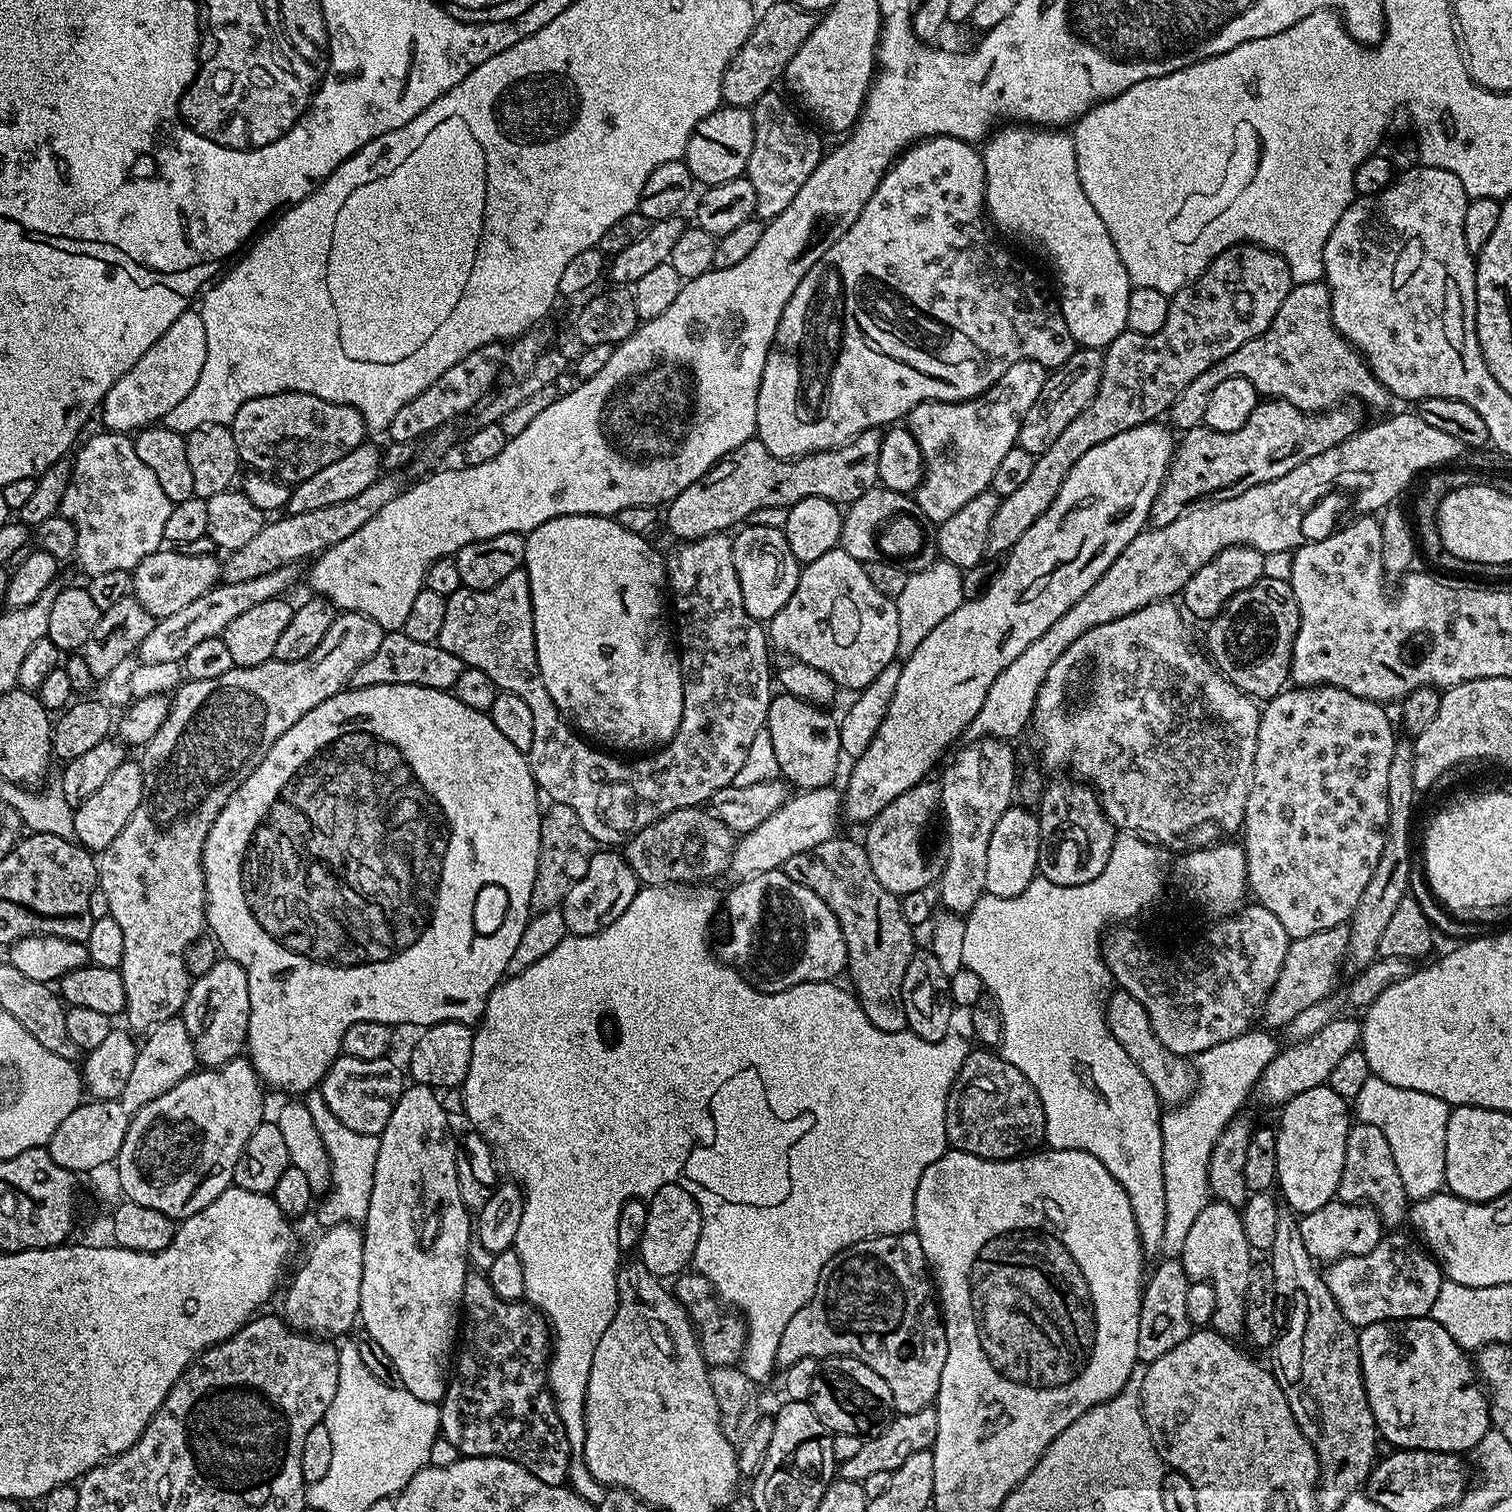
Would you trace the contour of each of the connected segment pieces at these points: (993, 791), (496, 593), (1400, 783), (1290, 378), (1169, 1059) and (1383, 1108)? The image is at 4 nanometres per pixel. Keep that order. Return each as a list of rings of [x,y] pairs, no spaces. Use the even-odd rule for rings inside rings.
[[[985,736],[982,740],[973,740],[965,743],[965,748],[953,758],[952,761],[947,761],[948,769],[944,772],[944,777],[939,777],[938,783],[940,786],[940,808],[942,809],[942,816],[944,812],[944,828],[948,831],[948,857],[944,860],[944,869],[938,872],[938,884],[940,880],[940,900],[945,909],[957,914],[967,913],[973,906],[974,902],[978,902],[978,898],[985,893],[986,886],[986,857],[988,848],[990,847],[990,837],[994,834],[994,826],[998,826],[999,820],[1002,819],[1002,814],[1006,814],[1008,808],[1013,807],[1014,793],[1018,788],[1018,767],[1016,768],[1016,756],[1012,753],[1013,745],[1005,742],[995,736]]]
[[[717,534],[715,536],[707,536],[701,540],[680,542],[675,546],[677,548],[672,553],[667,553],[666,563],[668,566],[667,587],[670,589],[670,596],[674,601],[675,615],[676,612],[680,615],[680,628],[678,624],[678,651],[680,653],[680,672],[684,676],[684,709],[682,710],[682,722],[669,744],[664,745],[655,754],[644,754],[639,758],[633,759],[636,760],[633,764],[628,761],[631,759],[621,758],[611,751],[597,750],[581,733],[575,731],[572,725],[564,719],[564,715],[560,713],[558,706],[554,706],[554,698],[550,698],[550,694],[542,682],[542,674],[538,670],[538,654],[536,653],[534,622],[532,621],[530,582],[528,581],[528,574],[523,568],[514,570],[514,574],[509,574],[506,578],[502,578],[502,582],[498,582],[498,586],[494,586],[490,590],[482,590],[479,592],[473,588],[461,586],[454,594],[446,597],[446,618],[442,622],[442,634],[438,641],[440,648],[442,650],[450,650],[450,654],[454,654],[454,658],[462,658],[462,662],[467,667],[482,670],[482,674],[487,674],[496,683],[499,691],[518,694],[518,698],[522,698],[522,702],[526,702],[526,706],[530,706],[530,714],[534,718],[534,742],[526,755],[528,757],[528,765],[532,767],[532,777],[536,780],[537,788],[548,791],[555,803],[570,806],[570,810],[574,810],[574,814],[578,814],[582,826],[586,826],[586,834],[590,834],[592,839],[600,846],[616,846],[616,843],[619,845],[622,838],[627,837],[633,832],[642,830],[654,822],[658,822],[658,818],[662,818],[679,808],[694,808],[707,805],[711,801],[712,795],[718,790],[722,790],[726,786],[736,783],[738,770],[742,770],[743,764],[746,763],[746,754],[750,754],[750,745],[754,743],[754,738],[757,736],[758,730],[765,728],[768,722],[768,707],[774,695],[774,668],[773,665],[768,665],[770,640],[766,635],[765,625],[761,621],[754,619],[750,614],[746,614],[746,606],[742,606],[742,586],[738,586],[738,574],[734,570],[734,554],[732,553],[731,539],[727,535]]]
[[[1408,738],[1397,739],[1394,758],[1390,758],[1390,774],[1386,786],[1388,787],[1389,818],[1387,819],[1384,833],[1382,855],[1379,858],[1378,867],[1374,870],[1373,878],[1362,892],[1358,905],[1352,911],[1352,917],[1348,921],[1348,959],[1347,967],[1354,972],[1359,972],[1370,961],[1379,955],[1379,945],[1382,933],[1394,914],[1395,907],[1409,891],[1410,882],[1410,830],[1414,816],[1415,796],[1418,790],[1414,786],[1414,754],[1416,749],[1413,741]]]
[[[1324,282],[1293,284],[1292,289],[1286,294],[1286,302],[1282,302],[1282,306],[1278,306],[1278,314],[1274,314],[1272,324],[1261,336],[1250,338],[1245,344],[1238,346],[1238,350],[1234,350],[1234,354],[1226,354],[1226,358],[1222,358],[1211,364],[1206,370],[1202,370],[1202,374],[1198,374],[1198,378],[1194,378],[1194,382],[1190,382],[1190,386],[1186,386],[1186,390],[1182,390],[1182,394],[1178,394],[1178,398],[1172,403],[1170,409],[1170,417],[1172,416],[1173,420],[1171,423],[1177,429],[1180,427],[1181,433],[1201,427],[1206,402],[1210,402],[1211,392],[1221,382],[1226,382],[1226,378],[1235,376],[1246,378],[1246,382],[1254,385],[1261,397],[1284,400],[1303,412],[1327,412],[1328,409],[1337,407],[1341,402],[1351,401],[1348,400],[1351,396],[1357,396],[1361,400],[1361,402],[1359,401],[1361,405],[1369,404],[1372,408],[1384,408],[1387,406],[1388,400],[1390,401],[1388,389],[1382,386],[1382,382],[1378,382],[1378,378],[1368,368],[1368,363],[1364,361],[1360,351],[1334,326],[1332,299],[1328,293],[1327,283]]]
[[[1123,990],[1113,991],[1108,997],[1104,1016],[1110,1034],[1118,1040],[1122,1050],[1130,1054],[1134,1066],[1138,1066],[1138,1070],[1146,1074],[1146,1080],[1150,1082],[1150,1086],[1154,1086],[1154,1094],[1161,1105],[1179,1106],[1195,1094],[1198,1081],[1193,1063],[1183,1056],[1175,1056],[1170,1050],[1166,1050],[1166,1046],[1162,1046],[1162,1042],[1158,1042],[1150,1026],[1150,1018],[1138,998]]]
[[[1371,1076],[1366,1078],[1362,1090],[1358,1090],[1354,1101],[1354,1116],[1359,1123],[1378,1126],[1382,1134],[1386,1134],[1386,1142],[1390,1142],[1390,1150],[1394,1153],[1394,1166],[1398,1166],[1398,1175],[1402,1178],[1402,1186],[1406,1186],[1409,1201],[1443,1193],[1446,1185],[1446,1122],[1450,1105],[1442,1098],[1434,1098],[1434,1094],[1426,1094],[1422,1090],[1406,1090],[1402,1086],[1390,1086],[1390,1082],[1382,1082],[1382,1078]]]

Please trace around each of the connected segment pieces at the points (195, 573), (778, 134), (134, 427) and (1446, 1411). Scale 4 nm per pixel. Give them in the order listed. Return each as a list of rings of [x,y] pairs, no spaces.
[[[161,548],[147,555],[132,573],[133,596],[156,619],[169,617],[214,588],[222,576],[222,564],[214,554],[184,555],[174,548]]]
[[[776,90],[762,94],[762,98],[751,105],[750,111],[754,118],[754,150],[750,150],[746,175],[754,186],[756,216],[767,222],[794,202],[794,194],[806,186],[806,178],[810,178],[819,166],[822,149],[819,134],[811,132],[800,121],[801,113],[796,113]]]
[[[189,310],[180,315],[178,322],[174,322],[174,326],[170,326],[170,330],[166,330],[166,334],[162,334],[162,338],[158,338],[158,342],[154,342],[154,346],[150,346],[150,350],[146,350],[146,354],[142,354],[142,358],[138,358],[138,362],[134,362],[134,366],[130,366],[130,370],[126,370],[118,382],[114,382],[114,386],[110,386],[98,409],[98,420],[100,416],[104,423],[101,425],[107,431],[125,434],[135,434],[142,428],[163,421],[164,416],[170,414],[170,410],[174,410],[174,406],[178,406],[178,402],[182,402],[190,390],[194,390],[194,382],[198,382],[202,366],[206,366],[206,326],[202,326],[199,311]]]
[[[1431,1318],[1423,1320],[1383,1320],[1382,1322],[1374,1322],[1373,1324],[1368,1324],[1365,1328],[1359,1329],[1359,1334],[1360,1365],[1362,1366],[1362,1378],[1364,1379],[1366,1398],[1370,1402],[1370,1410],[1374,1414],[1377,1433],[1393,1449],[1417,1448],[1418,1450],[1468,1454],[1471,1453],[1473,1448],[1478,1446],[1478,1442],[1482,1442],[1484,1435],[1490,1431],[1488,1397],[1485,1389],[1481,1387],[1477,1377],[1474,1375],[1474,1364],[1470,1359],[1469,1353],[1465,1349],[1460,1348],[1458,1342],[1454,1342],[1454,1338],[1450,1338],[1450,1334],[1446,1334],[1446,1330],[1442,1330],[1442,1326],[1438,1326],[1438,1322],[1434,1322]]]

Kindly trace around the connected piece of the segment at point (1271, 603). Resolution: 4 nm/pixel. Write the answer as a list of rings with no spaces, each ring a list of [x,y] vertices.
[[[1261,576],[1254,586],[1234,594],[1220,615],[1207,625],[1207,655],[1238,690],[1260,702],[1285,691],[1292,671],[1292,651],[1300,625],[1298,602],[1288,580]]]

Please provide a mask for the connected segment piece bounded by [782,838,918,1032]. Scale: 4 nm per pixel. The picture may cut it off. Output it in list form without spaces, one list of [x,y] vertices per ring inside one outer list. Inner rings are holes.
[[[840,838],[821,842],[818,846],[814,846],[813,849],[804,850],[800,854],[794,854],[792,858],[788,858],[782,867],[782,871],[790,878],[794,878],[794,882],[798,882],[798,886],[806,886],[810,890],[814,890],[814,894],[818,894],[818,898],[822,898],[822,902],[826,902],[826,906],[830,906],[834,918],[838,918],[838,926],[842,930],[842,938],[846,942],[846,954],[848,955],[846,976],[852,979],[852,984],[850,983],[851,991],[856,999],[860,1001],[866,1018],[870,1018],[870,1022],[874,1022],[874,1026],[878,1026],[878,1030],[886,1030],[887,1032],[905,1031],[908,1023],[906,1022],[906,1010],[902,1006],[902,978],[906,978],[906,966],[910,966],[910,958],[918,951],[918,944],[916,944],[915,938],[912,937],[914,926],[910,922],[906,922],[906,916],[902,914],[900,897],[895,896],[890,890],[886,890],[882,886],[882,882],[878,882],[878,878],[874,878],[874,870],[870,870],[870,858],[866,858],[866,850],[863,843],[859,839],[840,840]]]

